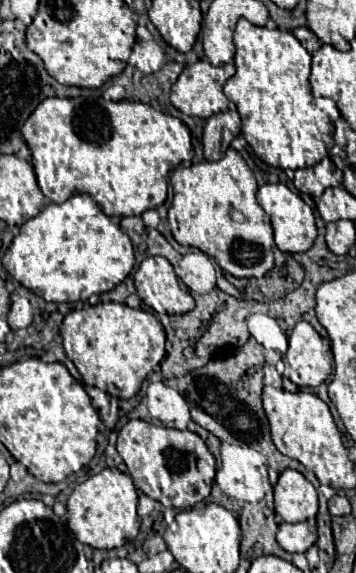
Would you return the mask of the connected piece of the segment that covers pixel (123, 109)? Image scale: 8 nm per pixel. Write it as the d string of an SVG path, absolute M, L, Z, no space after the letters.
M46 98L30 114L22 126L22 136L32 152L32 166L38 186L46 198L56 204L66 202L74 194L90 194L106 216L140 216L142 212L164 204L168 176L180 162L192 158L192 142L188 126L154 110L142 102L112 102L100 98Z

